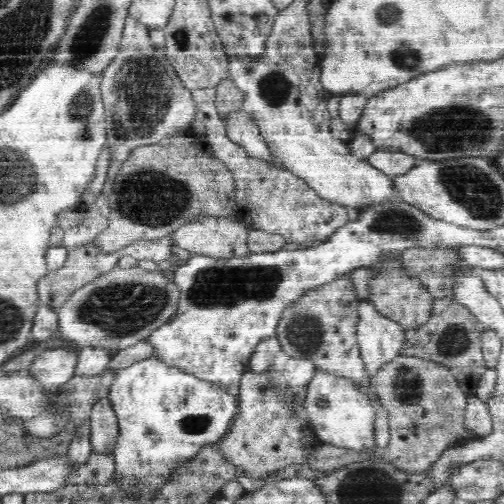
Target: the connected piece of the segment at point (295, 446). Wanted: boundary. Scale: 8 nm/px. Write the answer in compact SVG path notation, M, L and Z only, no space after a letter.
M247 371L242 376L241 387L237 396L238 409L228 432L218 442L223 448L224 456L236 465L236 468L252 480L268 480L283 468L306 466L310 464L315 449L320 447L320 440L315 435L313 424L302 400L296 400L296 394L290 385L282 379L268 374Z

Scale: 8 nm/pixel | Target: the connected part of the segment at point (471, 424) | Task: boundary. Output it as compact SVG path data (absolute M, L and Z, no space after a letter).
M469 393L461 411L462 425L472 437L482 438L493 431L488 405L477 395Z

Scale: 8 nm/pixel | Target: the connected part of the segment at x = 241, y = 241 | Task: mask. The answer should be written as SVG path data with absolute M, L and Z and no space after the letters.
M198 217L174 234L178 247L212 259L250 258L248 226L224 217Z

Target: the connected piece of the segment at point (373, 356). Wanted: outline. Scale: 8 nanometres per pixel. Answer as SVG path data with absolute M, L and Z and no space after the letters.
M360 300L357 312L356 343L373 380L382 364L398 356L405 330L382 317L367 300Z

